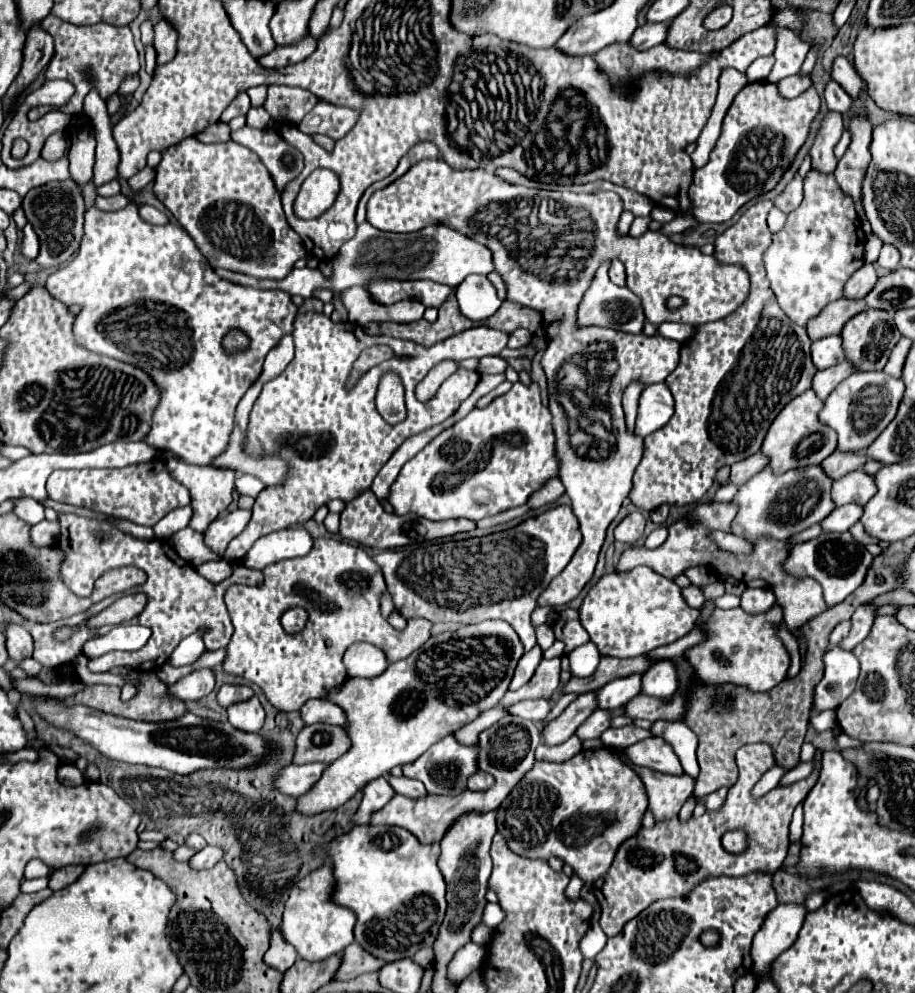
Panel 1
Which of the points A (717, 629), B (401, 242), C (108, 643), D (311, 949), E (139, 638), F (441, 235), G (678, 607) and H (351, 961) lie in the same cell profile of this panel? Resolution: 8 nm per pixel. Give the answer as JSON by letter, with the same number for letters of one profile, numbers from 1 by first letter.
{"A":1,"B":2,"C":3,"D":4,"E":3,"F":2,"G":5,"H":6}

